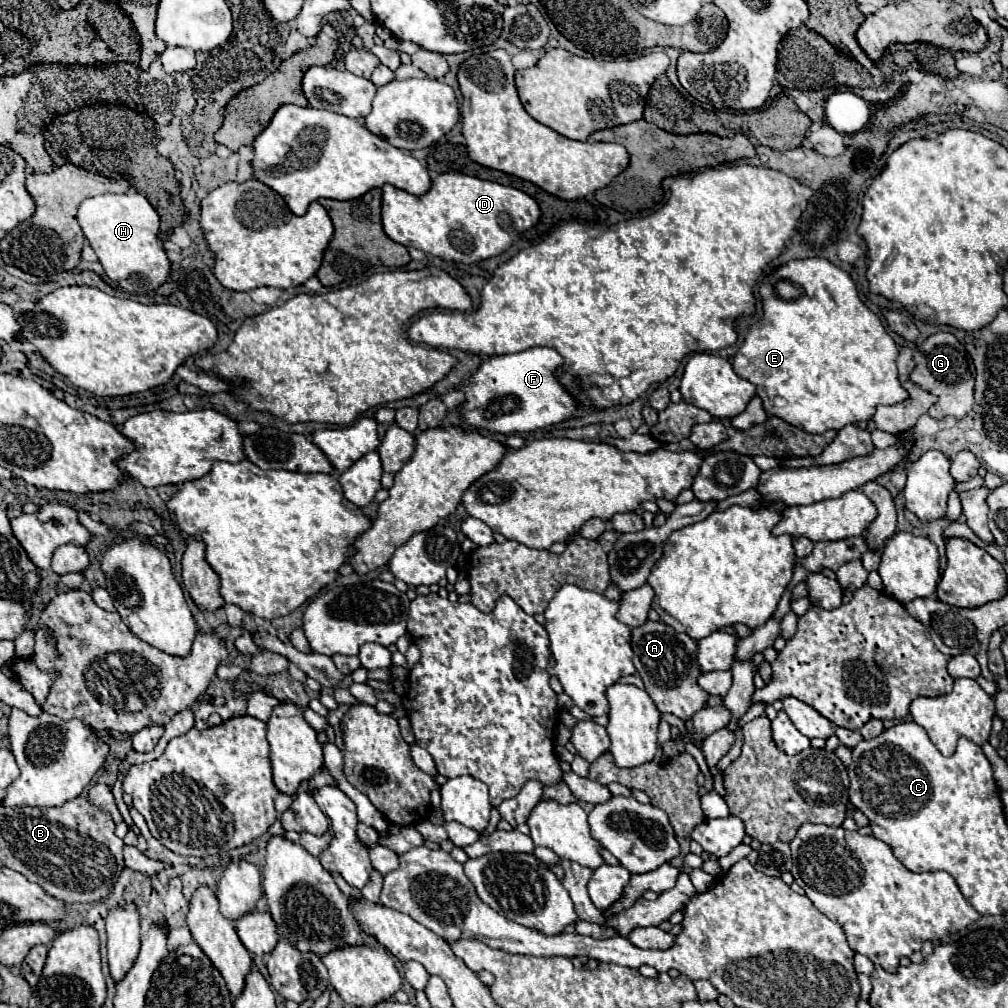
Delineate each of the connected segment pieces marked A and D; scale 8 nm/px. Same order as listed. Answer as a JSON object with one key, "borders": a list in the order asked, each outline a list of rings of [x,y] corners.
{"borders":[[[[646,621],[640,627],[632,629],[632,649],[634,665],[638,675],[644,681],[644,689],[658,707],[660,713],[672,713],[682,721],[690,719],[698,709],[704,709],[708,693],[698,687],[696,679],[700,677],[700,667],[696,663],[696,641],[686,633],[678,633],[664,623]]],[[[442,173],[432,181],[432,187],[428,193],[416,197],[410,195],[394,185],[384,185],[382,187],[384,195],[382,195],[382,223],[384,223],[384,231],[386,235],[396,241],[402,243],[406,247],[416,247],[424,253],[442,257],[444,261],[456,261],[456,263],[476,263],[494,255],[504,253],[514,237],[518,233],[528,231],[530,227],[534,227],[540,219],[540,207],[538,203],[514,189],[514,187],[504,187],[500,183],[494,181],[484,181],[472,175],[464,175],[464,173]]]]}

